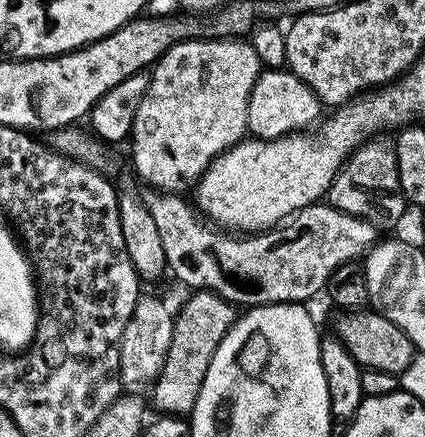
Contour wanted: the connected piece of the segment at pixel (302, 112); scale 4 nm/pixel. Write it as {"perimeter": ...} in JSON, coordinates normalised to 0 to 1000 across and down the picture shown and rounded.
{"perimeter":[[[675,158],[614,160],[588,213],[584,309],[607,318],[652,318],[666,309],[715,304],[732,293],[725,288],[734,279],[741,284],[755,270],[753,254],[758,238],[751,222],[692,165]]]}

